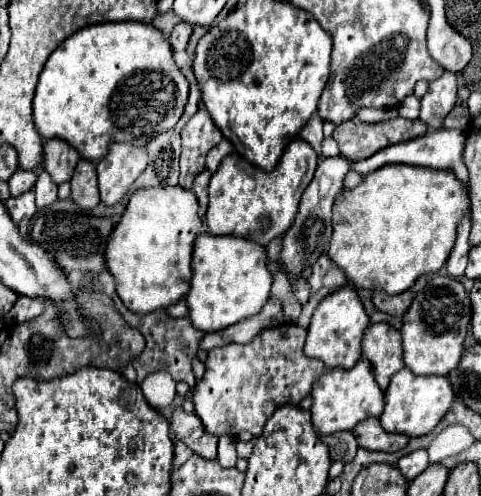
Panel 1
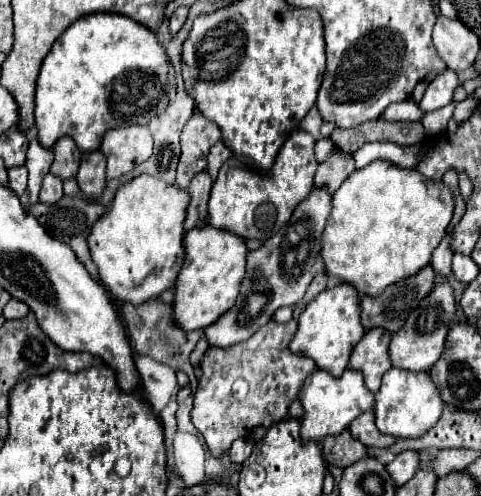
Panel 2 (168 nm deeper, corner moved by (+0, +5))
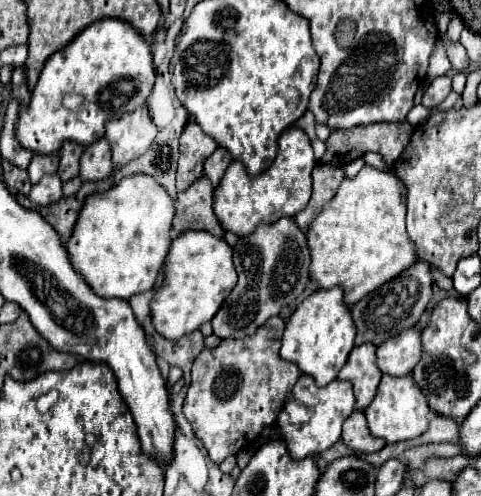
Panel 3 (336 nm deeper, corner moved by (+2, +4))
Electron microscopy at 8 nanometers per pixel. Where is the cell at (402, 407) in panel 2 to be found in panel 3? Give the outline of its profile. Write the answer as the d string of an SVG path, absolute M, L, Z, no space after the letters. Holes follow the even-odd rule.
M382 376L376 398L372 404L364 410L370 434L376 438L384 438L388 444L414 440L422 436L428 430L428 414L430 408L426 406L426 398L422 398L422 392L418 386L414 386L414 380L408 376L394 378L394 376Z

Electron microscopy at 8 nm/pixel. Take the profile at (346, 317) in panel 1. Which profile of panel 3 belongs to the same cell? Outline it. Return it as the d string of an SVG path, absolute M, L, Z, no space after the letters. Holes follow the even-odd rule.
M334 286L328 290L316 290L306 300L298 304L282 336L280 358L296 364L302 374L316 380L318 386L326 386L336 380L340 368L346 364L350 350L354 348L354 322L350 322L350 312L342 302L342 288Z

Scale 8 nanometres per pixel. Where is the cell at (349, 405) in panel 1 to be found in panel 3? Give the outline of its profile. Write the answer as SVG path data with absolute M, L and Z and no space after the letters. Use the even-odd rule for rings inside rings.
M300 376L298 382L294 384L292 398L300 400L306 404L308 414L310 414L310 424L306 426L292 426L286 422L286 416L280 414L276 420L278 426L278 436L286 442L288 454L292 460L302 460L306 456L314 456L320 454L324 450L328 450L330 446L334 446L340 440L340 432L342 432L342 422L350 416L350 412L354 412L354 394L352 394L352 386L348 382L342 380L334 380L328 386L316 386L314 378L310 376Z

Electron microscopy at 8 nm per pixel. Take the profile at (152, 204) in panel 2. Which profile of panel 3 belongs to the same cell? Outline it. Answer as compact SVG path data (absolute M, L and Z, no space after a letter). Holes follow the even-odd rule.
M146 174L122 178L106 192L90 194L74 224L70 240L64 244L74 270L102 298L128 300L134 294L154 288L158 270L170 250L170 228L174 202Z

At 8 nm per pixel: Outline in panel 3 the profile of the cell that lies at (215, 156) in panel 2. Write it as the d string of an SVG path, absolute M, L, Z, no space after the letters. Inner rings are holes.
M216 148L216 152L204 162L204 174L210 178L210 182L214 186L218 186L220 178L224 176L226 168L230 166L230 162L232 162L232 156L226 148Z

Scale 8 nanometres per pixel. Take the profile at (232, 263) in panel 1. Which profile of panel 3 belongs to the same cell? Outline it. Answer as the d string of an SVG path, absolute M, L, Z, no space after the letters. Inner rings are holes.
M186 230L172 240L162 286L150 300L150 318L158 334L168 340L178 340L204 322L210 322L224 302L226 294L236 286L236 268L232 262L232 248L206 230Z

